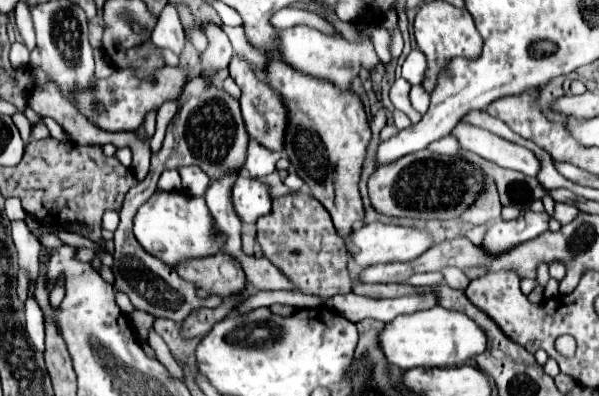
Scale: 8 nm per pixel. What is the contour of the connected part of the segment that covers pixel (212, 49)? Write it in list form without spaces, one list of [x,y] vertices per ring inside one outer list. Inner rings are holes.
[[[205,22],[203,30],[207,34],[209,44],[207,44],[207,50],[201,52],[201,78],[205,82],[213,82],[209,74],[225,70],[231,60],[231,42],[227,34],[213,22]]]

